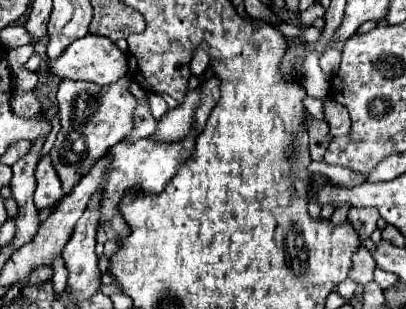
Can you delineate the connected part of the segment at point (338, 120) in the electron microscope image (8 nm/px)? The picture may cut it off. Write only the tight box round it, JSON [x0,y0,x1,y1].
[323,97,351,137]

